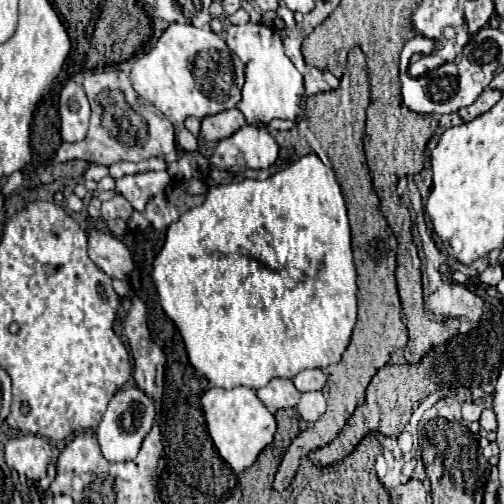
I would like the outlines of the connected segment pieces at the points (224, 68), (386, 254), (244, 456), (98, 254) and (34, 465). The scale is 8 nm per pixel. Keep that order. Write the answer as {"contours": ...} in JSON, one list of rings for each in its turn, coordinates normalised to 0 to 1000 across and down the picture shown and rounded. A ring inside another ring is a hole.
{"contours":[[[[339,46],[323,62],[308,93],[296,105],[276,109],[260,137],[260,165],[264,165],[264,177],[276,185],[276,192],[304,204],[343,248],[359,248],[371,232],[387,232],[399,240],[403,232],[462,216],[478,200],[482,161],[486,161],[486,129],[450,93],[450,85],[435,69],[427,69],[415,54],[391,58],[375,46],[371,50]]],[[[704,93],[692,101],[692,117],[688,117],[673,173],[667,179],[609,192],[605,220],[591,246],[577,258],[554,260],[546,270],[552,288],[558,288],[558,319],[565,327],[585,315],[585,304],[589,304],[585,284],[607,284],[603,300],[611,304],[611,292],[617,302],[625,300],[629,312],[649,331],[657,315],[669,347],[669,363],[677,367],[687,413],[692,415],[692,442],[700,454],[700,510],[708,526],[708,569],[712,569],[708,577],[712,625],[708,625],[708,645],[700,653],[700,677],[692,681],[692,692],[685,696],[685,708],[673,716],[673,724],[653,728],[649,815],[613,851],[605,851],[569,891],[542,954],[546,974],[562,974],[577,962],[601,903],[613,903],[617,895],[649,883],[653,875],[661,875],[661,867],[669,867],[669,859],[681,851],[681,843],[700,823],[708,804],[724,796],[724,772],[736,748],[772,720],[776,700],[808,685],[808,651],[796,633],[796,601],[788,585],[788,562],[784,562],[788,474],[772,454],[764,431],[756,427],[752,395],[740,375],[732,335],[724,323],[720,270],[724,220],[734,206],[734,179],[724,109],[716,105],[712,93]]],[[[423,768],[399,788],[403,819],[411,839],[411,855],[435,895],[435,903],[462,927],[466,938],[498,927],[510,903],[542,879],[546,863],[546,827],[530,815],[530,808],[514,796],[502,772],[466,768],[458,776]]],[[[200,458],[177,462],[177,510],[220,554],[252,554],[264,538],[264,510],[256,494],[224,466]]],[[[46,863],[18,871],[10,883],[14,923],[26,927],[40,944],[40,956],[73,958],[101,915],[101,883],[81,863]]]]}

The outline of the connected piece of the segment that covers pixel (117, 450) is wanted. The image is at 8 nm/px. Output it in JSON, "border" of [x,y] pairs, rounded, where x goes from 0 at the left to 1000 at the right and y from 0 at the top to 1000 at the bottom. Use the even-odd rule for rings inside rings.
{"border":[[[272,764],[244,768],[236,780],[228,780],[188,855],[204,907],[212,915],[260,915],[276,899],[276,887],[280,887],[288,863],[296,859],[296,851],[304,847],[308,827],[312,827],[308,796],[288,776],[272,772]]]}

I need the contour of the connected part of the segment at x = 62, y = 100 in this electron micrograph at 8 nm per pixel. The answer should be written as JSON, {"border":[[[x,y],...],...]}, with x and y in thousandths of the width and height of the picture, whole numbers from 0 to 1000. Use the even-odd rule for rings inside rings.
{"border":[[[133,161],[117,188],[117,232],[121,232],[121,276],[161,280],[177,252],[177,200],[169,181],[149,161]]]}

